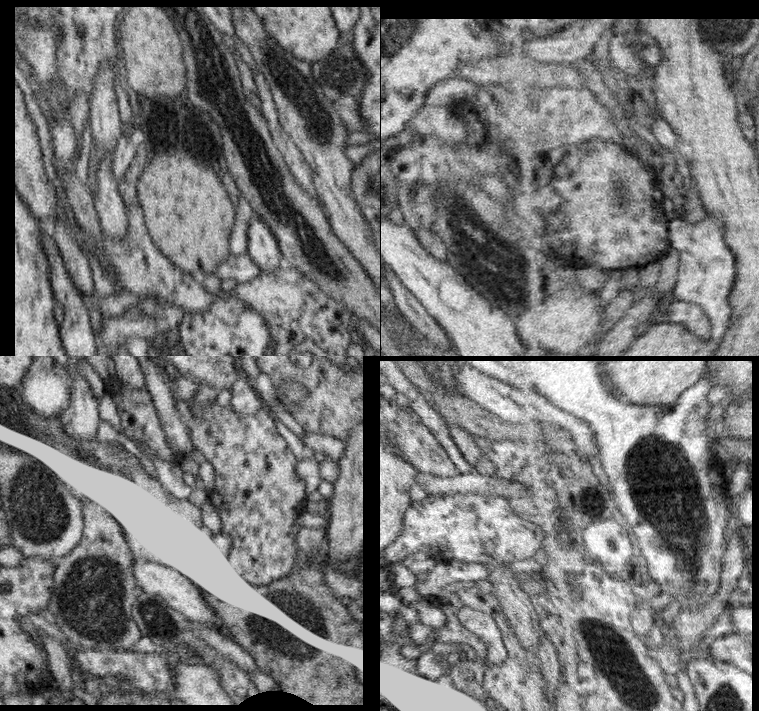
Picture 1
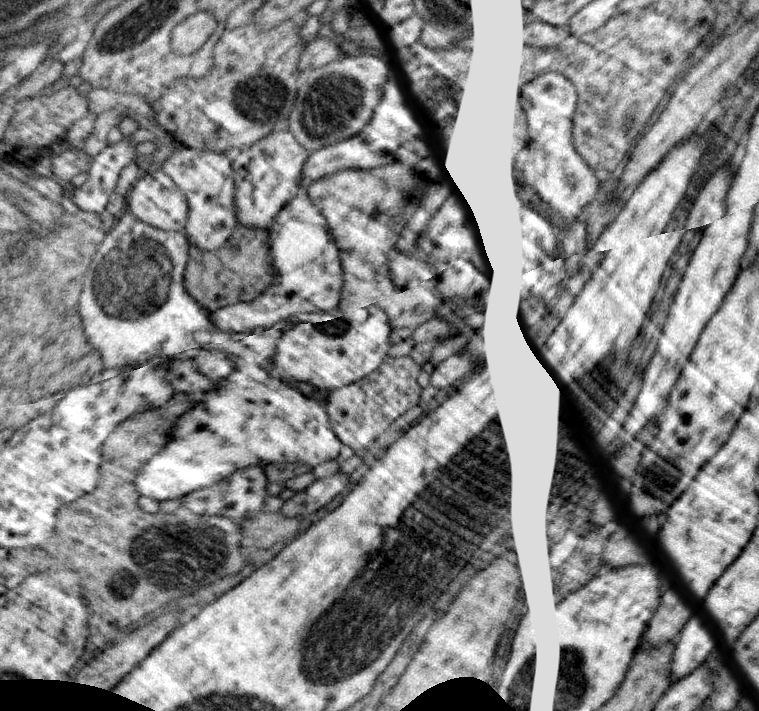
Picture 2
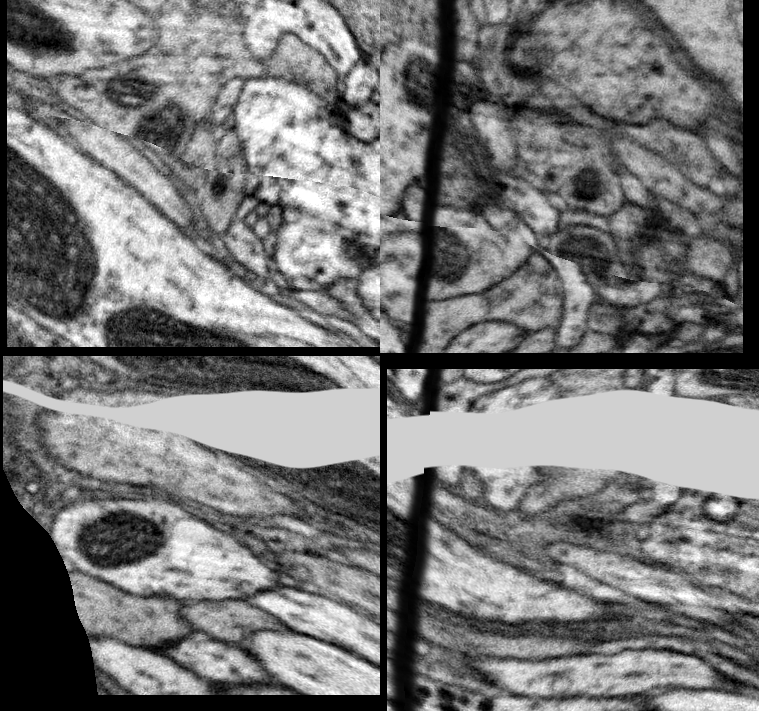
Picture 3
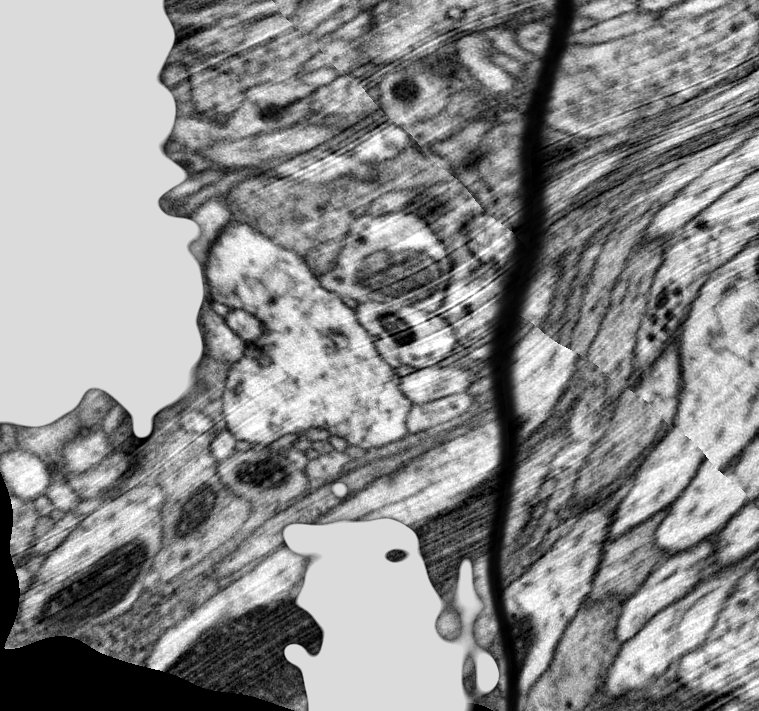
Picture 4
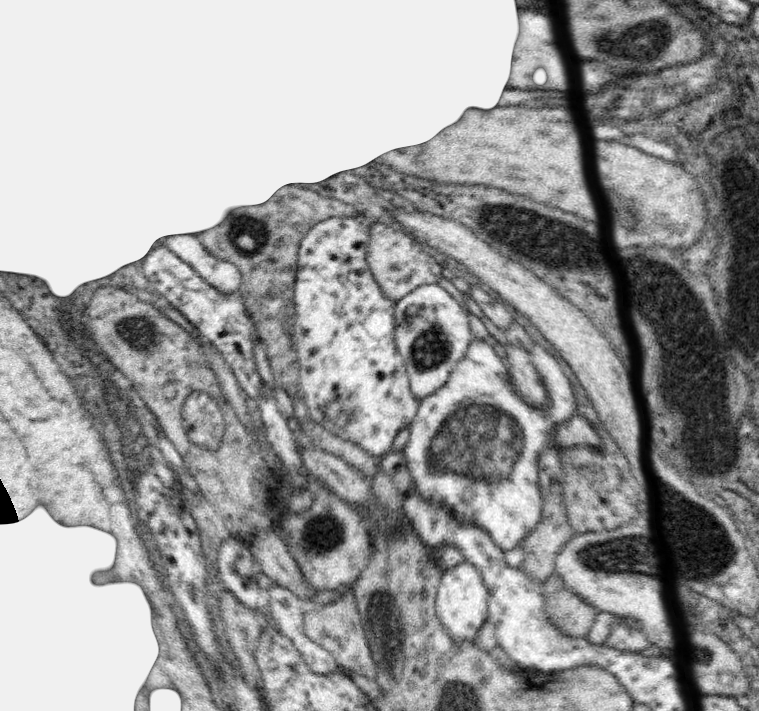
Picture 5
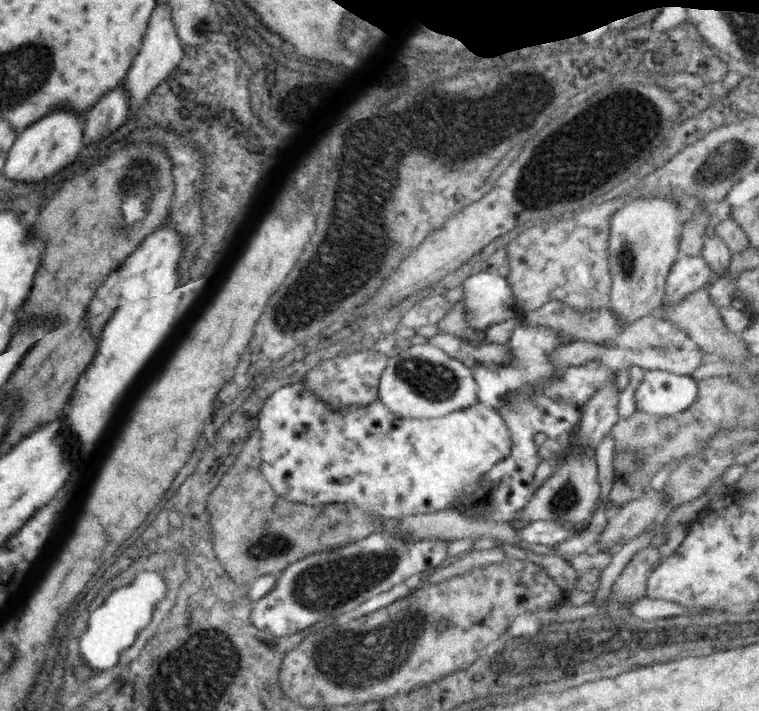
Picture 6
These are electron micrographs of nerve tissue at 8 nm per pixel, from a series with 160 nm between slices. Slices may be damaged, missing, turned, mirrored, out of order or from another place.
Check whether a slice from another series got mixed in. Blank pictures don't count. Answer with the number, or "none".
1

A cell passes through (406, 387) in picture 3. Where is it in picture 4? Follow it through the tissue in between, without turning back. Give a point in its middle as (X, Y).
(430, 384)

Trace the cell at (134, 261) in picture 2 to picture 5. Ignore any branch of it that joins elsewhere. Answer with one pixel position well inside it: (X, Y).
(481, 438)

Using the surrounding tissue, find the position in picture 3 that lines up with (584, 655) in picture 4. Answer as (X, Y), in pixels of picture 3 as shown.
(167, 628)

